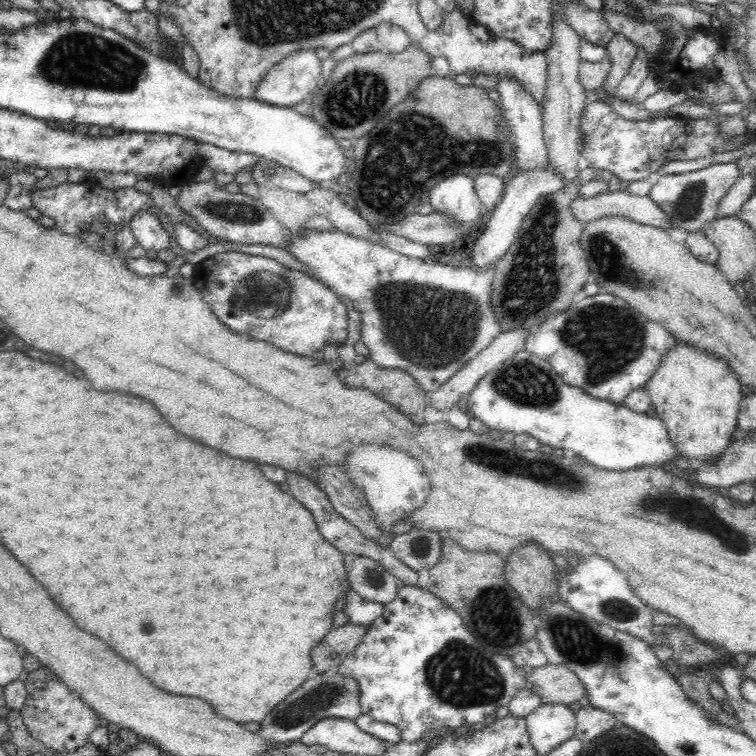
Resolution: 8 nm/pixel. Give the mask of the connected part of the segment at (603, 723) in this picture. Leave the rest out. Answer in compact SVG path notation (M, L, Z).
M590 705L575 707L575 737L580 742L592 742L600 734L610 732L614 724L614 718L603 710Z

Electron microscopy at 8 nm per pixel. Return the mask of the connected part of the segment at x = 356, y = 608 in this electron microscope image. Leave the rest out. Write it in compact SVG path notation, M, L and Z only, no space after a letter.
M352 586L344 594L343 612L347 622L354 626L370 626L383 613L383 608L383 604L364 600Z

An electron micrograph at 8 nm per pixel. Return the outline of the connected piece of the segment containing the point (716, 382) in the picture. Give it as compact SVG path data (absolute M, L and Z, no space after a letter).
M678 341L664 358L646 390L677 456L701 465L720 456L733 444L743 400L742 386L724 361L694 350L683 342Z

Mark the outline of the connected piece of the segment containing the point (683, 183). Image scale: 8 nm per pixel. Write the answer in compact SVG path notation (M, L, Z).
M712 164L687 174L661 175L654 179L648 198L663 212L668 234L672 232L694 232L704 230L714 220L717 202L741 177L736 164Z

